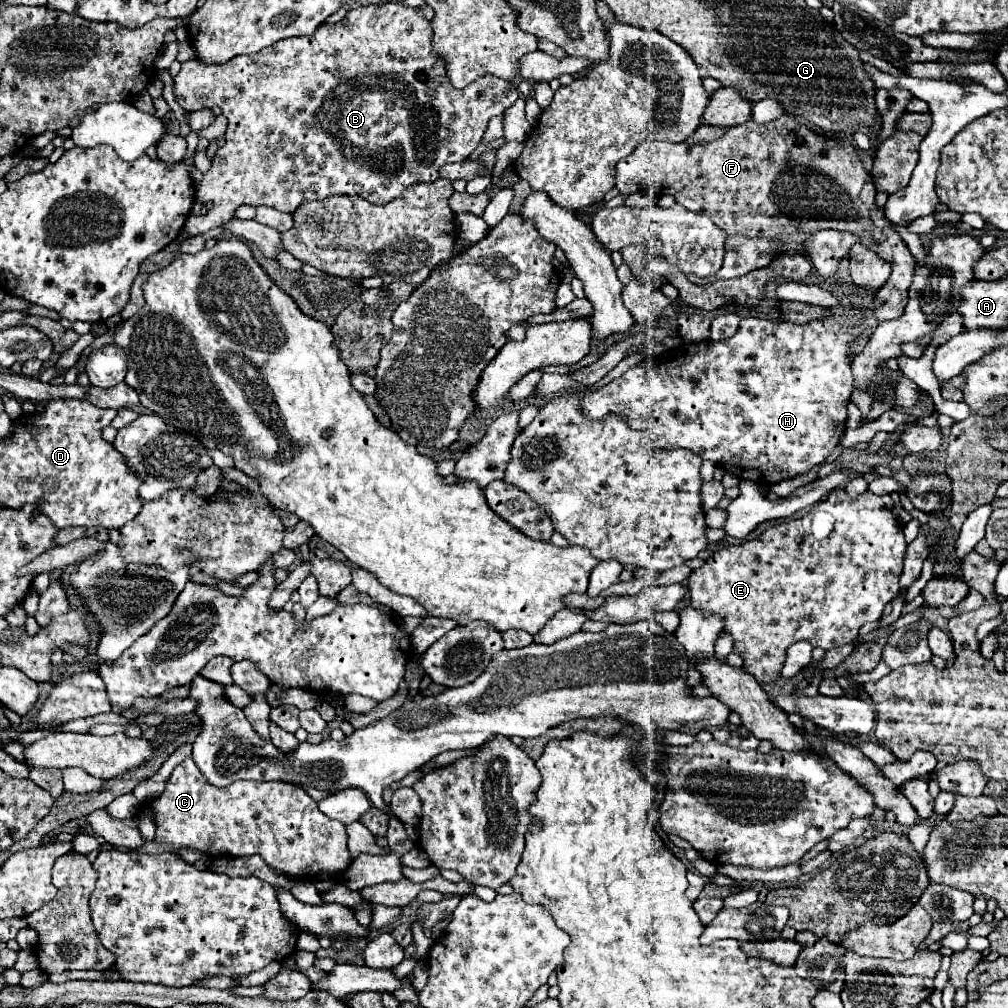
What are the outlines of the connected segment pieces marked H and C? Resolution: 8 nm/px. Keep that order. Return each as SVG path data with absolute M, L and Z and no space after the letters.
M837 305L831 307L833 315L827 321L811 321L807 325L795 325L795 323L773 323L773 321L765 321L765 319L755 319L755 317L745 317L739 323L737 333L731 339L713 343L713 341L703 341L703 343L687 343L687 345L679 345L675 349L669 349L661 355L649 355L645 357L639 365L631 367L627 373L623 373L619 379L611 381L609 385L601 387L595 393L589 393L587 397L583 397L581 401L581 411L585 417L591 419L603 419L605 415L619 415L627 421L627 425L635 431L649 431L655 427L665 425L665 435L661 437L661 447L663 449L689 449L695 455L699 455L701 459L709 459L715 465L723 467L727 473L743 479L743 481L753 481L757 485L775 485L779 481L785 479L793 479L799 475L805 475L807 471L811 471L815 465L819 465L827 455L833 453L833 449L837 447L843 431L845 431L845 421L847 421L847 405L851 399L851 389L853 389L853 377L851 377L851 367L849 367L849 345L851 341L855 341L853 331L857 331L857 323L863 321L863 317L859 315L859 311L855 307L845 307L845 305Z
M187 757L179 767L175 767L165 791L151 803L155 811L157 843L169 843L175 847L193 847L199 849L201 855L215 857L219 853L241 857L241 855L261 855L269 867L279 873L301 877L301 879L315 879L319 873L327 873L339 877L349 867L349 849L347 849L347 833L345 825L325 817L317 803L301 789L291 783L281 781L235 781L229 787L217 789L207 783L203 773L197 769L191 757Z

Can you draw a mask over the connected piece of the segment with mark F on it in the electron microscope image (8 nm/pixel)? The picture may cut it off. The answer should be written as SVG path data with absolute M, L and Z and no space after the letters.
M781 115L779 119L775 121L769 121L765 125L759 125L755 121L747 121L743 125L737 125L737 127L731 127L725 131L725 135L713 143L703 143L703 145L689 145L689 143L665 143L665 141L657 141L657 139L649 139L641 145L637 145L637 149L621 159L617 163L617 175L615 175L615 187L623 193L623 195L629 195L629 193L635 193L635 191L653 191L653 193L663 193L663 195L673 195L675 201L679 205L683 205L685 209L691 209L695 213L705 213L707 217L711 217L715 221L717 227L721 227L727 235L745 235L745 237L779 237L785 233L785 229L789 231L803 231L803 233L815 233L815 231L821 231L821 229L835 229L835 231L851 231L859 237L859 243L863 243L865 247L869 247L871 251L875 251L881 259L889 261L889 265L893 267L891 271L891 277L889 281L883 285L883 289L879 289L875 293L875 299L871 303L871 311L873 311L873 317L877 321L891 321L891 319L897 319L903 315L903 309L907 305L907 291L909 291L909 285L913 281L913 271L915 271L915 259L911 257L911 251L907 249L907 245L903 243L903 239L899 237L899 233L895 233L891 229L891 223L885 219L883 215L883 209L875 209L875 187L871 185L871 177L865 173L863 169L863 163L857 155L857 149L849 143L849 141L841 141L841 139L831 139L831 137L825 137L825 135L819 135L815 133L813 129L809 129L807 125L801 125L795 117L791 115Z

